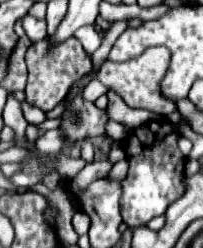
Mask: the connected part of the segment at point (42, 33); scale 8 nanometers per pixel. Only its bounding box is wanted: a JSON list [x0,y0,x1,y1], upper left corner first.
[23,16,47,44]

